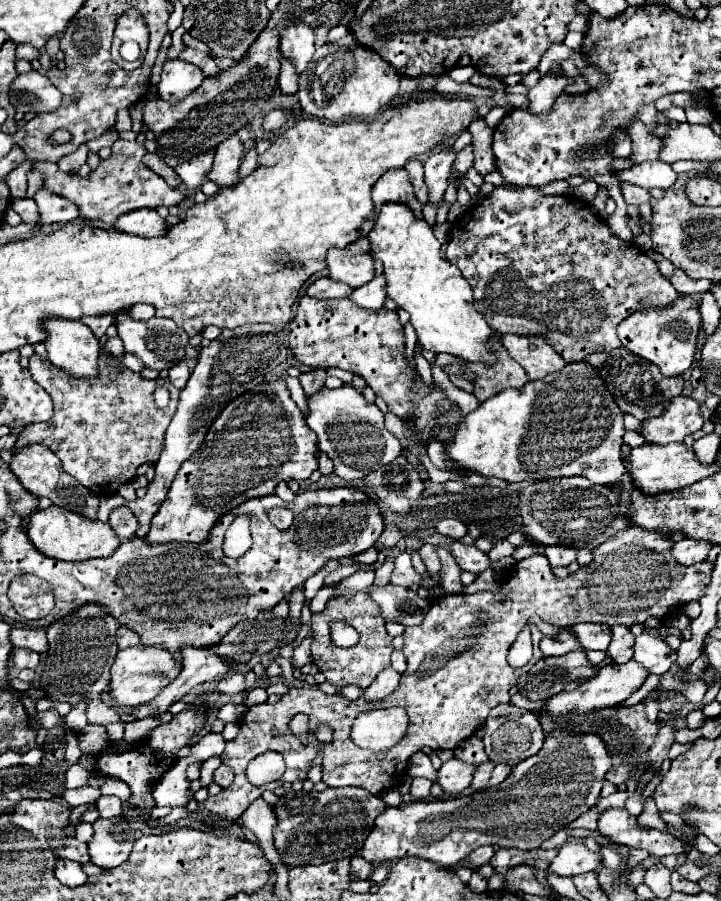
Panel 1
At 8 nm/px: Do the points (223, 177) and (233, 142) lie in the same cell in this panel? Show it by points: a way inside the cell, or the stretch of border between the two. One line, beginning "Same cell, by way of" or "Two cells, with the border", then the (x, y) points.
Same cell, by way of (223, 157)

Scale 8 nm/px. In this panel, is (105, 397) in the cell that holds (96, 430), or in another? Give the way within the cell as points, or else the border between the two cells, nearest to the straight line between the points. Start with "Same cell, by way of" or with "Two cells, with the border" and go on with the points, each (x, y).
Same cell, by way of (107, 414)

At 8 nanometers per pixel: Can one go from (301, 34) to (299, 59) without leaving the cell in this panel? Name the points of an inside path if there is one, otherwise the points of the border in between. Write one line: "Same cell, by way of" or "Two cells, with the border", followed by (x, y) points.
Same cell, by way of (298, 47)

